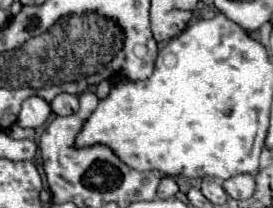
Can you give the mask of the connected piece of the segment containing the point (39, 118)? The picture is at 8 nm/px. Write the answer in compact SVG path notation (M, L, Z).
M33 95L33 97L27 97L23 101L23 107L19 111L19 117L17 117L17 125L19 127L41 127L51 115L51 107L45 99Z

